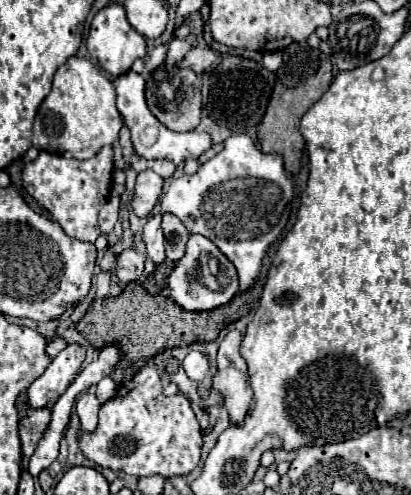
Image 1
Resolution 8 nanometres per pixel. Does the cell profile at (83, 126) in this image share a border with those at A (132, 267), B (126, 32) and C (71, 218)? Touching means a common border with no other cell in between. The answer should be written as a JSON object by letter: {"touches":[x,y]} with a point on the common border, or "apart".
{"A":"apart","B":{"touches":[101,69]},"C":{"touches":[72,157]}}

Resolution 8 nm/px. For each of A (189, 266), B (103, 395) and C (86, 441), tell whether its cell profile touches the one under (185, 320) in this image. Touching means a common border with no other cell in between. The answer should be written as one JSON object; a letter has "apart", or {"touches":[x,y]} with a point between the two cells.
{"A":{"touches":[197,310]},"B":{"touches":[114,380]},"C":{"touches":[133,376]}}

